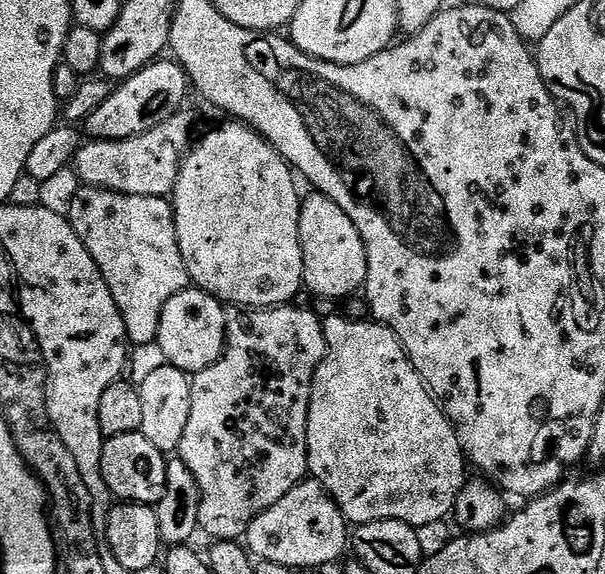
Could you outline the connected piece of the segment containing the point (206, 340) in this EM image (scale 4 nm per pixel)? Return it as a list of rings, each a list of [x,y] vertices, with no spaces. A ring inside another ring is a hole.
[[[187,286],[180,294],[168,298],[168,306],[164,306],[164,314],[160,314],[160,330],[156,343],[160,350],[164,350],[166,362],[179,368],[181,372],[193,374],[208,370],[208,366],[217,362],[226,350],[226,308],[222,301],[208,295],[201,288]]]

